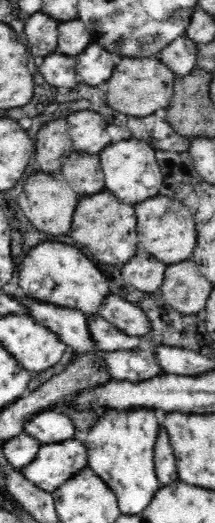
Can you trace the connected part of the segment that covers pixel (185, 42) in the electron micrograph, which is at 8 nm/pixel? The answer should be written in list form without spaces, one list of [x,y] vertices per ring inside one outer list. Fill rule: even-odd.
[[[180,35],[154,56],[176,75],[188,75],[196,67],[197,43],[187,36]]]

